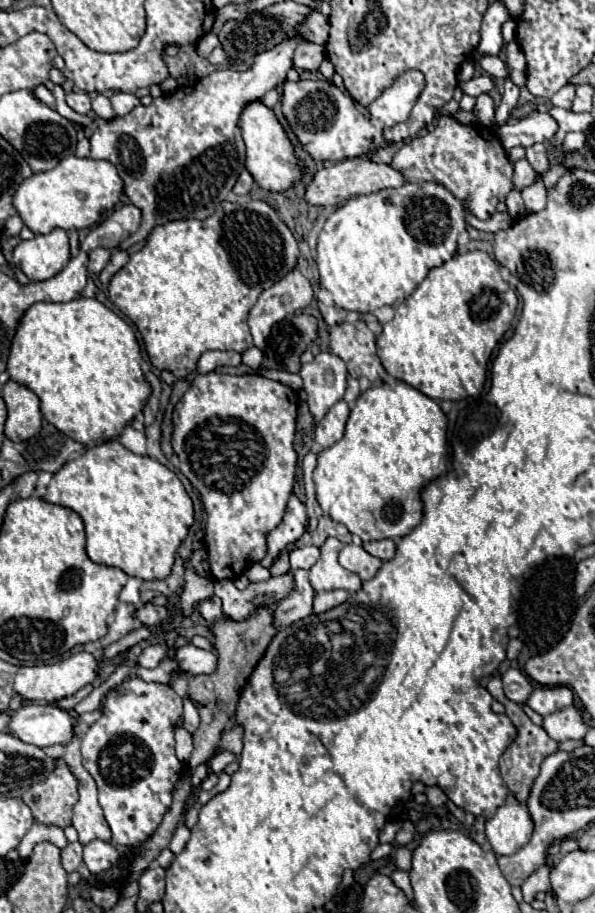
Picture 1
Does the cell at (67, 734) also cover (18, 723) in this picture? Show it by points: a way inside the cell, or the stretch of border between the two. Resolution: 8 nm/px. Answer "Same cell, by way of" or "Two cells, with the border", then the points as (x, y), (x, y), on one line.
Same cell, by way of (43, 723)

